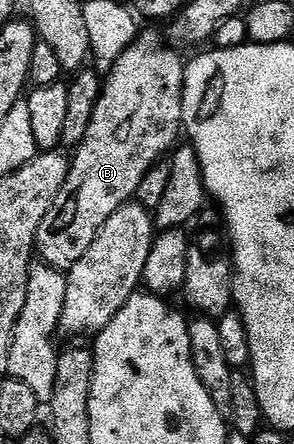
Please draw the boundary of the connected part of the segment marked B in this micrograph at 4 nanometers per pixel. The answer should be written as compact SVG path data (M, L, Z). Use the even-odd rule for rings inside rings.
M143 31L110 66L111 74L106 74L101 99L97 99L97 107L93 111L93 123L89 123L85 139L71 157L71 170L65 179L65 187L61 187L61 195L57 195L53 207L49 207L49 215L41 219L35 248L38 256L43 256L40 257L42 264L60 271L71 270L77 259L89 251L89 246L93 239L97 239L101 227L105 227L109 215L132 200L138 194L141 179L145 179L147 172L176 148L183 129L185 61L179 58L180 50L175 49L166 49L159 45L157 34Z

